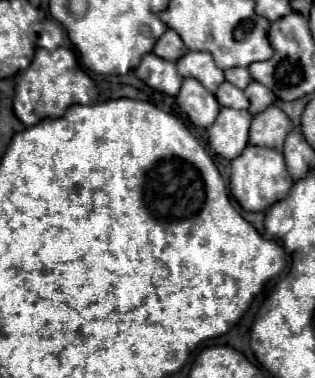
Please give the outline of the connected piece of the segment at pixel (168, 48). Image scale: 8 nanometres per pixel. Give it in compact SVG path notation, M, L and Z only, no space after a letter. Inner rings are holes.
M167 29L155 43L155 49L153 53L161 59L167 59L167 61L177 61L179 57L183 57L187 53L187 47L185 43L181 41L181 37L173 31L173 29Z

